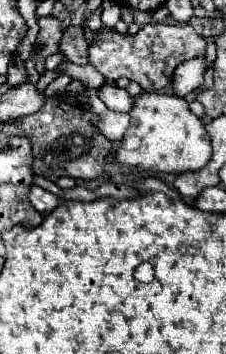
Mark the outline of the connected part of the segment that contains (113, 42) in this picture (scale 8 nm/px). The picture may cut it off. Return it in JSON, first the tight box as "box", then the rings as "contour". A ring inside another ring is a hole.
{"box":[88,24,206,92],"contour":[[[146,24],[146,26],[140,28],[140,32],[136,36],[130,36],[130,34],[122,36],[118,32],[102,28],[98,34],[94,34],[94,46],[90,46],[90,56],[88,58],[90,58],[90,64],[94,64],[106,76],[108,82],[116,82],[120,76],[126,76],[128,80],[138,82],[144,92],[156,92],[172,80],[172,74],[174,74],[178,64],[182,64],[184,60],[204,56],[204,54],[206,54],[206,38],[202,34],[196,34],[190,24],[176,24],[176,26]]]}

